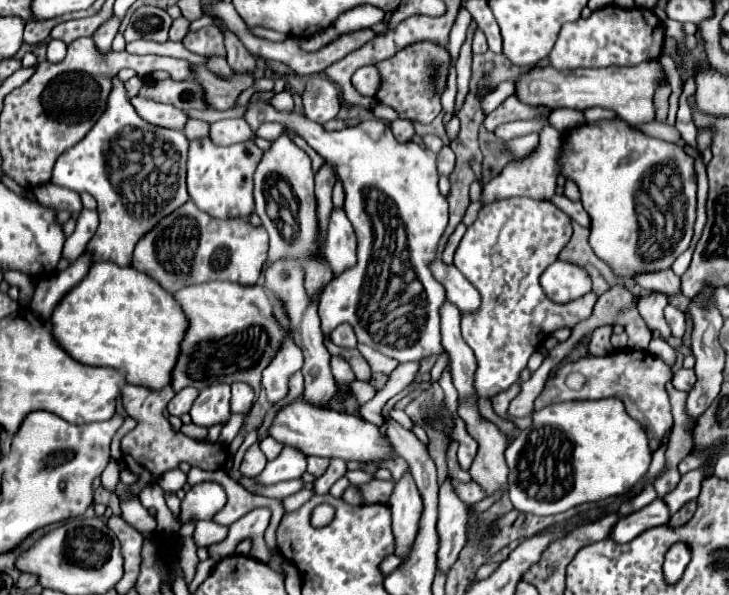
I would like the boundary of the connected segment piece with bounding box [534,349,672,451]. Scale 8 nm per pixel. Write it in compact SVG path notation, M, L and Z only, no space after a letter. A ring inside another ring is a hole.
M620 349L614 351L606 357L582 357L576 363L564 365L556 377L546 383L544 391L538 395L534 401L534 409L548 407L552 403L564 403L564 401L584 401L584 399L602 399L602 397L618 397L624 405L628 415L638 419L644 425L644 431L650 439L652 451L658 449L664 433L672 427L672 413L670 413L670 401L666 393L666 383L672 379L672 369L658 357L646 353L646 351L636 351L636 349ZM578 371L586 377L586 385L580 391L572 391L566 387L566 377L568 373Z

